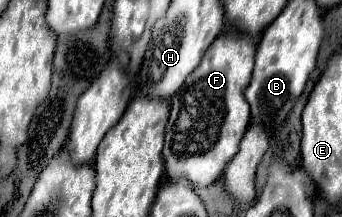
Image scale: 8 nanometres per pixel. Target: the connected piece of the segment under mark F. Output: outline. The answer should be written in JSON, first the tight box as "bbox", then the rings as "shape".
{"bbox":[163,33,257,187],"shape":[[[221,33],[203,55],[199,67],[189,75],[187,83],[179,89],[179,93],[171,97],[169,101],[171,115],[167,121],[165,147],[163,147],[165,169],[171,181],[185,179],[193,187],[207,187],[221,177],[225,165],[231,161],[231,157],[235,157],[243,133],[249,127],[249,105],[243,91],[251,81],[255,49],[257,49],[255,41],[243,33]]]}

